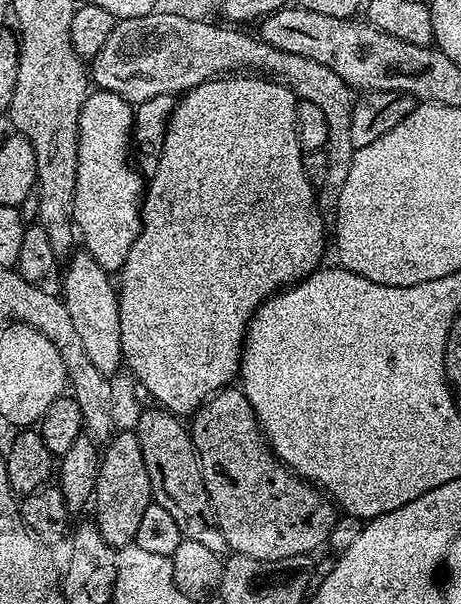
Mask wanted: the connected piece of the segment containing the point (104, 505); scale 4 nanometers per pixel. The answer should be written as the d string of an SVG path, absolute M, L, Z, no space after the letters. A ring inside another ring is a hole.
M119 429L108 442L100 454L98 475L92 495L92 521L98 527L100 536L108 540L108 544L115 548L131 545L140 528L140 519L152 501L150 485L148 484L148 468L144 468L144 457L140 450L140 440L135 431Z

